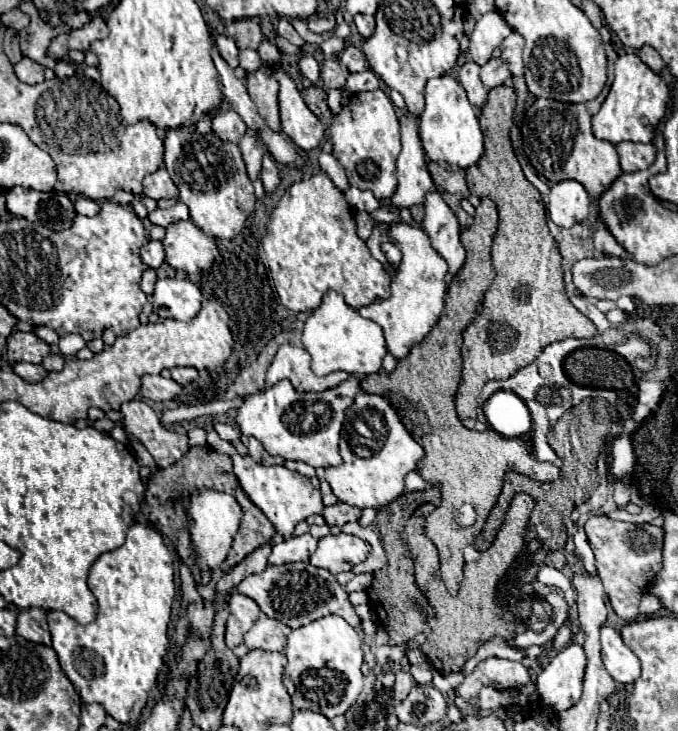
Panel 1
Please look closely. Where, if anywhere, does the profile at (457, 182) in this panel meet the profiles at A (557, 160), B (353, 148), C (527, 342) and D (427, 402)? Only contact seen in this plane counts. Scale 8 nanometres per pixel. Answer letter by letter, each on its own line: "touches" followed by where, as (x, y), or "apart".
A: apart
B: apart
C: touches (466, 182)
D: touches (468, 227)

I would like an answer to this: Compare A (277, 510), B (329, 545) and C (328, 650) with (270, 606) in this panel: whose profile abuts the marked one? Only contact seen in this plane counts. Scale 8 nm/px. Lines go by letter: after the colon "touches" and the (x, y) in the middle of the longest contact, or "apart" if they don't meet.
A: apart
B: touches (322, 568)
C: touches (325, 616)

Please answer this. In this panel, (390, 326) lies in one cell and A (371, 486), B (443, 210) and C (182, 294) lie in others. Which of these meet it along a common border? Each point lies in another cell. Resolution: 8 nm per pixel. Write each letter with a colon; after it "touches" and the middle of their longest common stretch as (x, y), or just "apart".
A: apart
B: touches (434, 248)
C: apart

